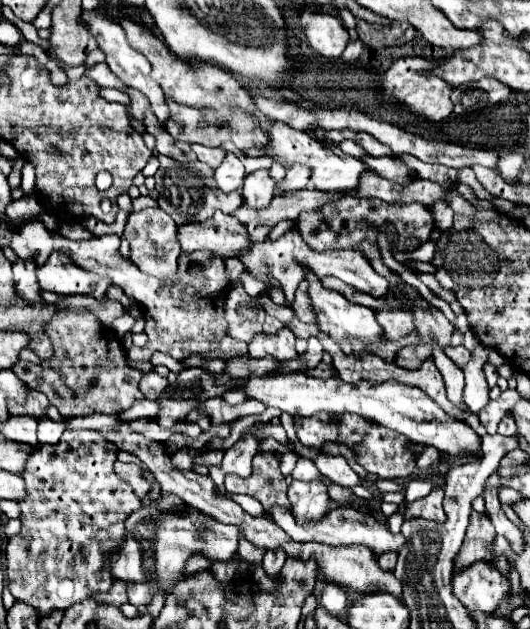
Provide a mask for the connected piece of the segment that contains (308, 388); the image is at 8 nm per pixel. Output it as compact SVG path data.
M287 373L287 375L265 375L265 377L251 377L249 381L239 381L243 391L263 401L267 407L277 407L289 415L315 415L321 411L327 413L357 413L365 419L371 419L377 425L403 433L407 439L419 445L433 445L441 453L455 457L457 461L465 463L477 459L481 451L479 435L463 421L447 415L435 401L431 401L421 389L409 387L403 383L387 381L383 385L371 385L369 381L345 383L341 377L331 379L315 379L305 373Z

